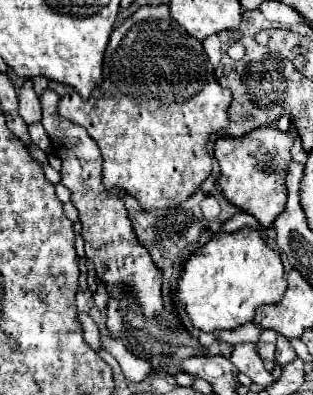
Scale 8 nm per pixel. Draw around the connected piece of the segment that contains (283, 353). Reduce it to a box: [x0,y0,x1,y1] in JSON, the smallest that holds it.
[275,337,297,365]

